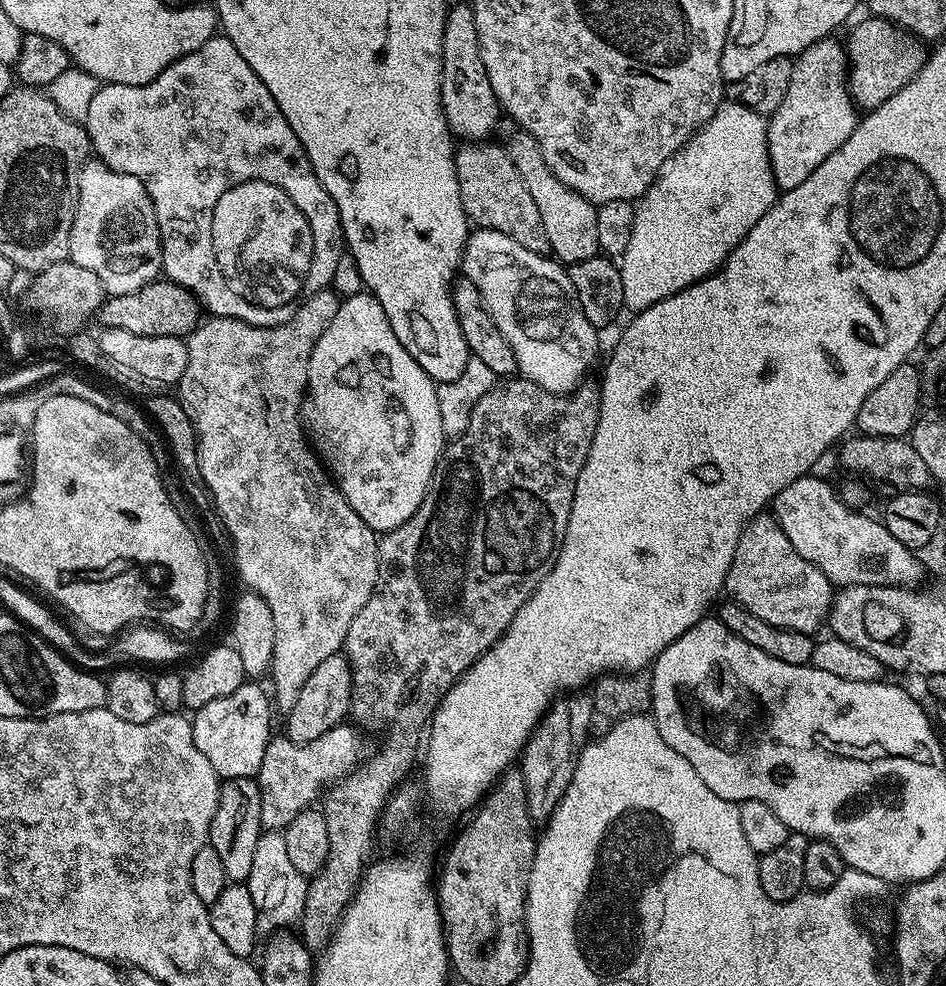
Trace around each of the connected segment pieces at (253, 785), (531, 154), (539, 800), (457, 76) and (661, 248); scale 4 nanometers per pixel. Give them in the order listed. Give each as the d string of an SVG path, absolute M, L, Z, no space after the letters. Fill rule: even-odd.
M252 778L224 780L220 785L218 810L214 810L214 818L210 822L208 844L222 858L222 866L226 866L229 881L247 881L250 865L254 862L254 850L258 846L258 838L262 831L260 826L260 785Z
M523 130L513 133L506 141L510 162L514 162L522 182L526 182L526 190L530 190L530 195L534 197L534 206L538 206L551 255L565 266L586 262L586 258L601 255L598 246L597 205L591 204L582 194L566 186L566 182L562 182L562 178L558 178L558 174L546 166L546 158L531 134Z
M564 694L552 701L548 711L536 724L522 753L522 771L526 786L528 817L534 822L547 822L574 778L578 758L592 732L592 698L588 694Z
M471 3L451 5L448 8L446 26L442 34L442 70L440 71L440 97L442 110L446 114L448 129L453 137L464 142L484 142L502 120L502 109L494 90L490 86L490 78L486 78L486 66L482 66L482 54L478 46L478 26L474 22Z
M735 102L721 103L720 109L706 122L700 131L664 165L656 180L644 191L638 203L635 205L636 213L634 214L634 230L630 233L630 246L626 246L623 256L619 257L618 267L622 274L622 294L624 295L624 306L629 313L635 314L654 306L654 302L662 302L662 298L670 298L686 286L696 284L700 280L705 280L708 276L720 271L720 265L729 256L737 246L754 230L754 222L762 218L770 210L770 206L775 204L778 199L778 189L774 182L774 174L770 166L768 157L768 121L761 113L750 110L744 104Z

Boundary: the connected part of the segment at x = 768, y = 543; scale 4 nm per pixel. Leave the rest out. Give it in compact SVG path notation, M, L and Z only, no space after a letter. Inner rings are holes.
M771 514L755 516L742 530L740 541L734 550L734 562L730 562L730 570L726 574L724 587L727 595L732 595L729 597L735 603L750 610L750 614L758 614L762 622L770 622L770 626L793 628L809 634L815 633L815 628L827 621L834 595L832 581L826 578L826 574L822 574L822 570L818 570L818 566L814 566L814 562L802 558L802 554L794 550L790 538L786 538L782 526L778 526L776 517Z

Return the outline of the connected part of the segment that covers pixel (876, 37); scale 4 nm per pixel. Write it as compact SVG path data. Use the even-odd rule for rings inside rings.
M871 14L865 17L865 20L857 19L847 29L848 92L857 109L871 110L882 106L886 98L894 98L894 94L898 94L902 86L909 84L918 74L918 70L922 70L930 52L925 41L911 32L905 32L897 24Z

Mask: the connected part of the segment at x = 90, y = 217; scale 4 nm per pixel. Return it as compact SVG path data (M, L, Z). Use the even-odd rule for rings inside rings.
M95 158L85 163L78 178L78 206L70 230L68 259L78 266L86 266L86 270L94 270L109 297L138 291L161 275L158 218L150 194L146 194L146 186L142 186L138 178L122 174Z

